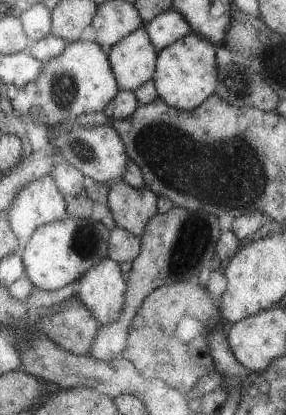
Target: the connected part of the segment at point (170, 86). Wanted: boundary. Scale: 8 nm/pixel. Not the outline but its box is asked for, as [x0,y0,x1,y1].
[133,32,218,112]

